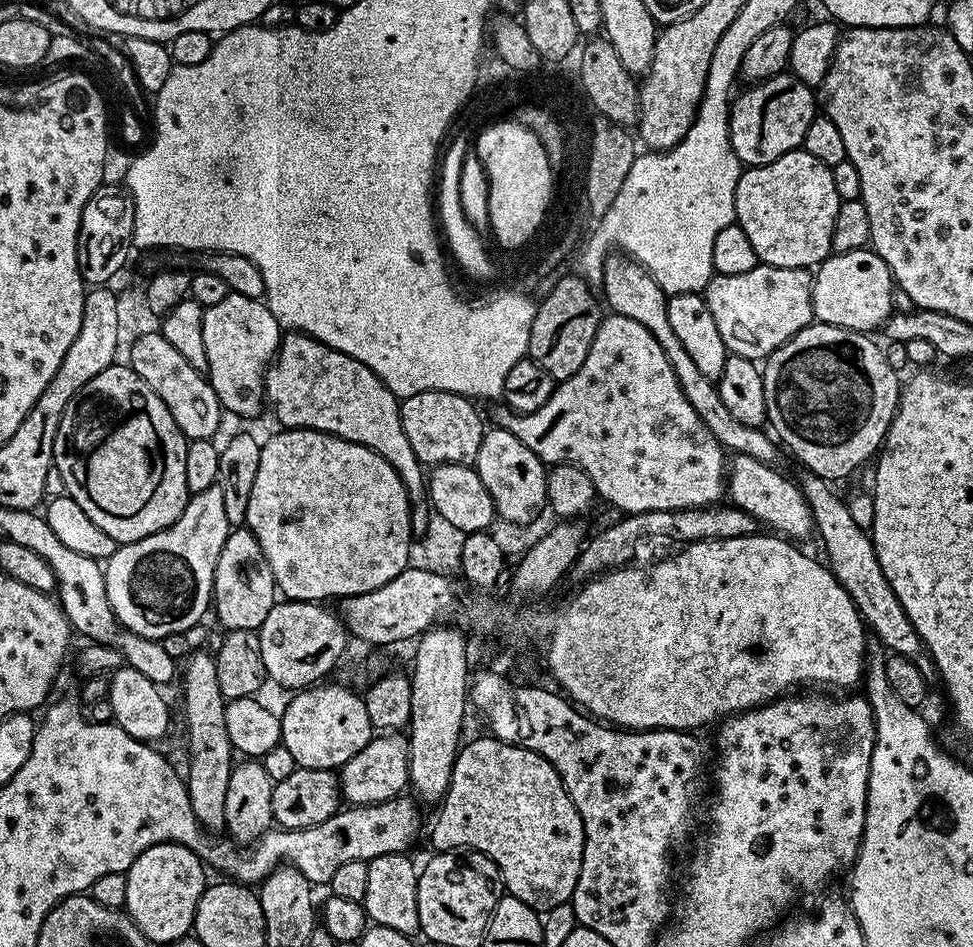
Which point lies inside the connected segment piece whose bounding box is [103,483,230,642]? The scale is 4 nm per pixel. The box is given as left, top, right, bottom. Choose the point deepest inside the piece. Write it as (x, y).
(161, 585)

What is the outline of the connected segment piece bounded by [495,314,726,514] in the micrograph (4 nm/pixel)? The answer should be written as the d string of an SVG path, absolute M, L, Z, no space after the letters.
M615 314L605 315L598 326L598 334L594 334L594 342L586 354L586 362L582 362L582 370L578 370L578 374L574 374L568 380L559 381L556 389L550 394L546 406L538 406L538 410L523 414L517 414L507 406L500 406L496 412L495 423L507 432L513 432L518 438L518 442L522 442L522 446L530 446L530 450L534 450L534 454L538 454L538 458L545 466L576 464L582 470L586 470L586 474L590 474L590 482L594 482L597 497L601 501L605 500L606 503L613 504L620 514L677 512L687 508L706 508L715 505L719 501L716 499L720 495L723 497L726 492L726 449L718 443L714 434L710 434L710 430L706 430L706 422L702 422L702 418L698 418L694 406L690 406L690 402L686 402L686 394L682 394L682 386L662 350L662 346L658 346L658 340L654 338L654 334L650 334L650 330L646 330L646 326L642 326L642 322L634 322L634 318Z

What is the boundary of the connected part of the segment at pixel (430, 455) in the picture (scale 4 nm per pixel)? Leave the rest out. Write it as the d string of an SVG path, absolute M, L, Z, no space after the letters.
M423 392L422 394L403 397L400 400L402 430L406 430L406 438L421 464L425 466L437 464L471 465L475 461L478 450L482 446L486 423L484 424L479 410L472 404L475 403L469 397L459 396L453 392Z

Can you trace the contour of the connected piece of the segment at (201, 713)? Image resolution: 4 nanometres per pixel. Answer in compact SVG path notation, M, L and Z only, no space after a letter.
M200 652L197 656L192 656L188 660L188 669L183 669L182 680L184 676L184 728L188 731L188 772L186 771L186 783L188 786L188 797L192 803L192 809L196 815L196 823L205 830L220 830L224 828L224 803L226 802L226 786L230 786L230 774L234 767L234 749L231 744L230 735L226 730L226 714L224 713L226 699L218 686L218 678L215 677L215 664L216 661L211 655Z

